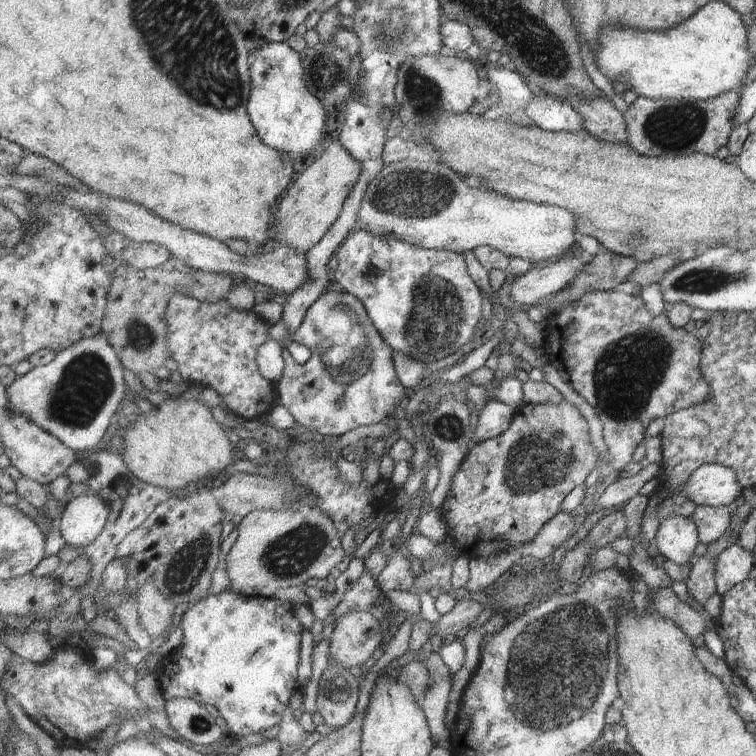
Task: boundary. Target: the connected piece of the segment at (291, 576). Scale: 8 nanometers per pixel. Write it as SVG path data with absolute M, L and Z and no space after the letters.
M299 501L292 507L279 510L253 511L245 516L237 527L238 536L223 564L229 571L231 591L243 596L275 598L277 590L281 588L299 586L309 578L316 578L319 582L329 574L335 574L335 568L345 560L345 550L341 544L342 536L336 524L330 516L319 507L313 506L311 502Z

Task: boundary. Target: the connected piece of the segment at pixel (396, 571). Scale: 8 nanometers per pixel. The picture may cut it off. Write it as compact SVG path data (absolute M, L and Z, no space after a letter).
M392 550L387 566L376 578L376 582L384 594L389 591L411 591L415 584L413 566L400 550Z

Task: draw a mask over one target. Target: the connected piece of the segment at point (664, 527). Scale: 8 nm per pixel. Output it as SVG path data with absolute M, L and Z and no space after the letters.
M667 517L661 520L654 535L660 555L676 565L687 565L693 557L698 536L690 517Z

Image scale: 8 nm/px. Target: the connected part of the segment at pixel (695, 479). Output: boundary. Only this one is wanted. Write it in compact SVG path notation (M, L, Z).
M705 463L689 474L681 492L696 505L727 507L741 494L741 488L730 468L717 463Z

